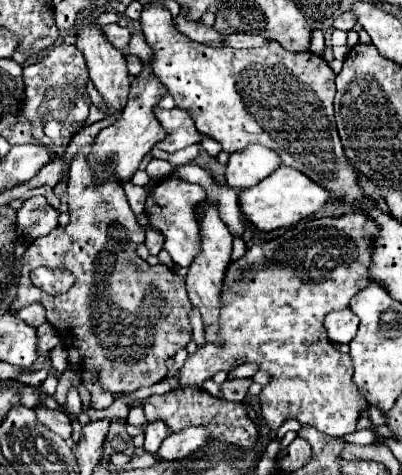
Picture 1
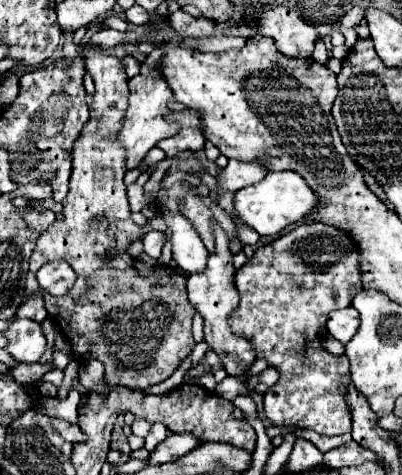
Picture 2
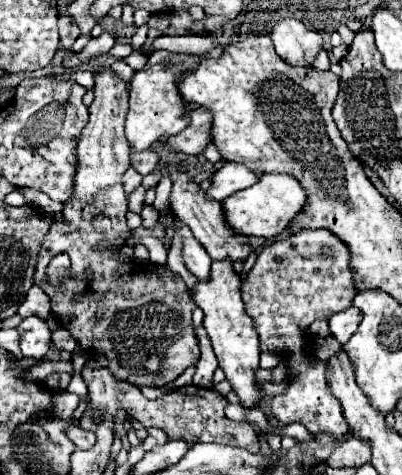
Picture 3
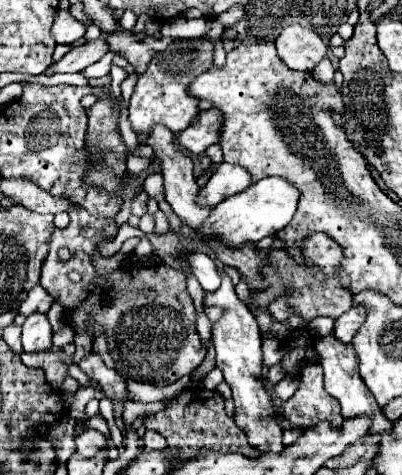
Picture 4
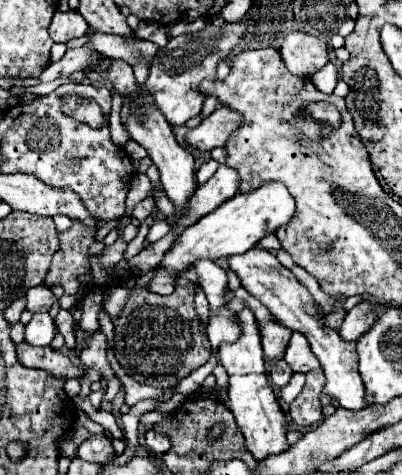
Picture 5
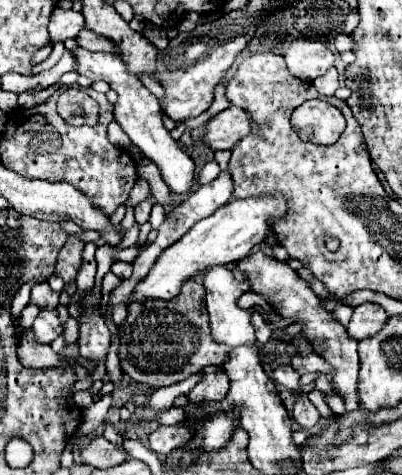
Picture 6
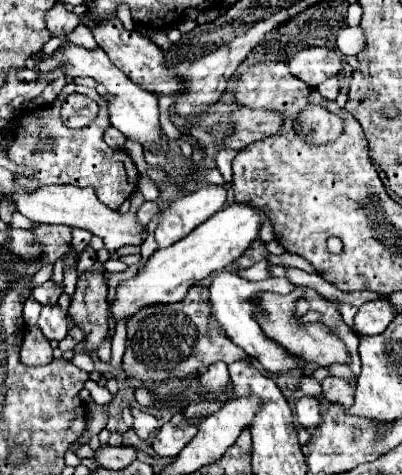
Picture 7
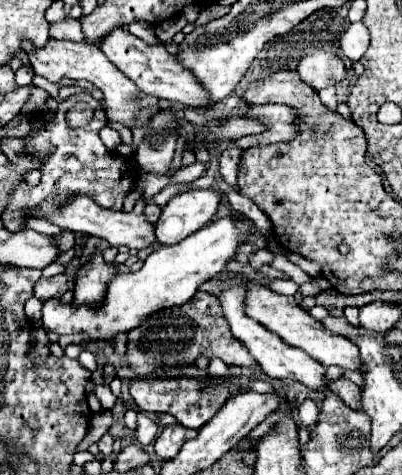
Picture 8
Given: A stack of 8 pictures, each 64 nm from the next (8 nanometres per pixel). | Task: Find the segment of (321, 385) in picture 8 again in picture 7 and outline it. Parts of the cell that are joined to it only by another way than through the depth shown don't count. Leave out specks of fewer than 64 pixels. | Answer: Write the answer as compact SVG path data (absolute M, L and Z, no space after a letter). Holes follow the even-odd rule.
M218 272L212 276L212 284L210 284L210 306L212 306L212 314L214 318L222 324L222 328L226 330L228 338L238 344L240 348L246 350L248 356L256 358L262 368L270 374L288 374L292 370L304 370L308 366L308 362L300 362L298 356L290 354L286 348L280 348L274 340L270 340L262 328L258 326L258 322L252 318L252 304L248 304L250 296L259 291L271 291L282 295L289 294L293 291L294 286L286 278L268 278L262 281L250 281L230 274L230 272Z

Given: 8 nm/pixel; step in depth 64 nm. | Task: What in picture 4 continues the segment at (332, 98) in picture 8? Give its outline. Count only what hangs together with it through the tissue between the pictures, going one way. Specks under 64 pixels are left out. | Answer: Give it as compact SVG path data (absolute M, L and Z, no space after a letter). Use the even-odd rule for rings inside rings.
M324 58L316 68L314 68L314 78L320 80L320 84L330 84L334 80L334 66L328 58Z

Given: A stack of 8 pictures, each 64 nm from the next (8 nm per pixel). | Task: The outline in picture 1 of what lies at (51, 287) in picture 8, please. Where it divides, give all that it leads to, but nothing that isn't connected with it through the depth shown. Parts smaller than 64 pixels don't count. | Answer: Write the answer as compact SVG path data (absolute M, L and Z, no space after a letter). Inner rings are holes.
M30 304L26 308L22 308L20 312L16 312L16 316L32 326L40 326L42 322L46 322L46 312L42 304Z

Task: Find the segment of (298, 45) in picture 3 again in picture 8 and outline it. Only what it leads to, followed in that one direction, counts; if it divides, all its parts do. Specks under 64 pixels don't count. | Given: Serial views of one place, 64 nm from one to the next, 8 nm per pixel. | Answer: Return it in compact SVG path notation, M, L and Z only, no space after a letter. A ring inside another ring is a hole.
M320 50L300 60L298 74L310 88L318 92L328 86L340 84L346 76L346 68L344 68L344 62L336 54Z

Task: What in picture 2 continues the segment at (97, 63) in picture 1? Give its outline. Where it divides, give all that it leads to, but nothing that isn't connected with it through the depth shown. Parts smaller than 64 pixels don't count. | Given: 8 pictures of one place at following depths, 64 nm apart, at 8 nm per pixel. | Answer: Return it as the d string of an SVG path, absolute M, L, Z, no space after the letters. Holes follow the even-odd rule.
M84 46L82 50L86 58L86 68L96 80L94 102L90 106L90 120L86 128L82 128L80 138L72 150L72 176L70 176L70 192L62 202L64 220L56 220L52 228L48 228L36 242L36 250L30 258L30 272L26 280L26 296L42 292L46 300L46 310L52 320L60 326L68 326L70 332L62 332L72 342L72 352L80 360L96 358L106 366L106 382L122 384L128 388L148 388L170 378L178 366L192 354L194 338L192 338L192 316L194 308L186 294L184 276L176 274L168 266L148 266L140 260L134 260L126 250L128 246L142 238L142 228L130 220L130 208L124 186L124 148L116 140L120 132L120 124L124 120L124 112L128 108L128 78L118 58L102 56L100 48ZM56 258L64 258L76 272L76 282L72 290L64 296L52 296L44 292L36 282L36 272L46 262Z

